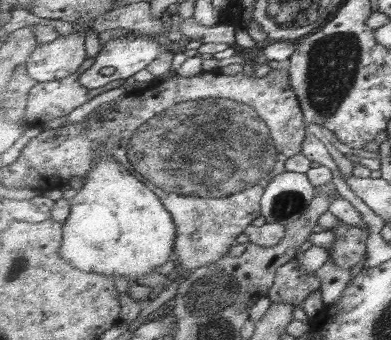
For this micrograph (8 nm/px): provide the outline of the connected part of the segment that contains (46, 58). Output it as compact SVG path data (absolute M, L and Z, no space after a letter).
M79 33L59 36L49 43L40 43L26 63L32 78L52 82L72 76L86 62L86 38Z

